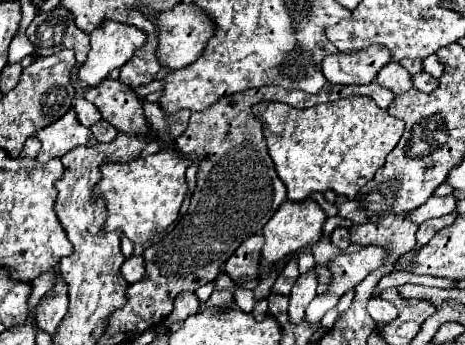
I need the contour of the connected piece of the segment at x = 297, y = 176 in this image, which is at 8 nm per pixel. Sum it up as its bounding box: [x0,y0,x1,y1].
[253,98,405,202]

